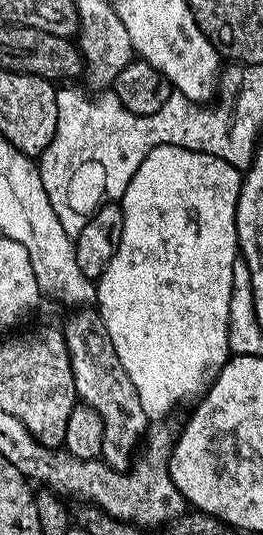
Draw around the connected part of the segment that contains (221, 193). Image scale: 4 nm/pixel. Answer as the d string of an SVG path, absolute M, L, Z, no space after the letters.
M161 145L150 151L145 161L141 161L137 173L133 173L133 181L129 181L123 194L121 208L124 215L124 229L108 267L97 280L97 286L99 286L97 310L112 337L121 365L125 367L130 380L133 381L134 388L137 389L141 407L148 420L163 419L178 403L185 402L190 395L198 396L204 390L209 376L218 372L229 358L227 349L229 293L233 293L233 261L240 258L239 238L237 237L237 201L242 184L243 175L240 171L233 165L229 165L229 161L221 161L221 157L213 157L209 153L201 153L184 147Z

